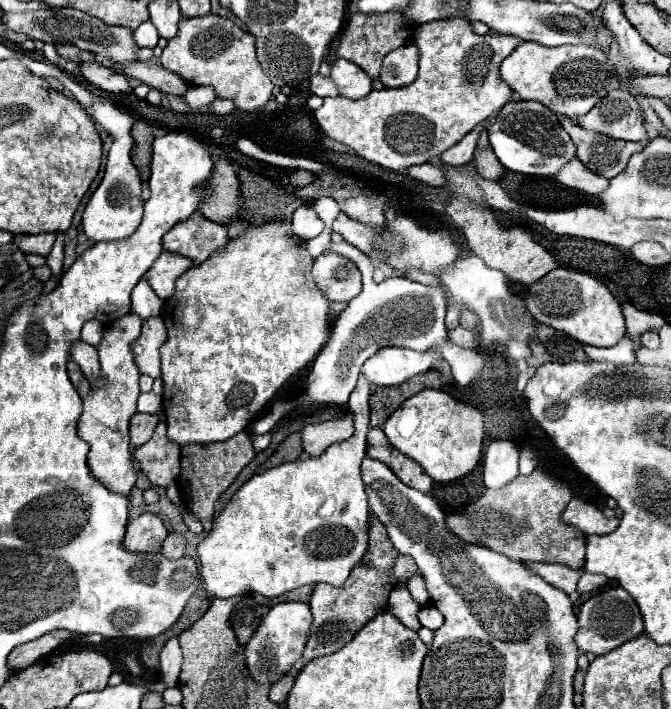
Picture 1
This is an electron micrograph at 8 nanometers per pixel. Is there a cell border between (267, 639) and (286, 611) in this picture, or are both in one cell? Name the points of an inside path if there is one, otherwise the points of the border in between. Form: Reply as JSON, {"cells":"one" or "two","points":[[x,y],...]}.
{"cells":"one","points":[[277,640],[280,630]]}

